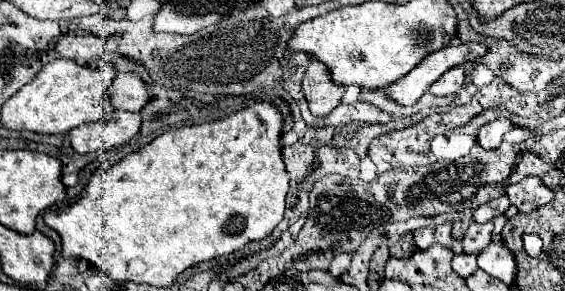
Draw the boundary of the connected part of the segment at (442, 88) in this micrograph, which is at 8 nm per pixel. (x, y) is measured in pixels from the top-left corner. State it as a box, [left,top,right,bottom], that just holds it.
[430,66,464,96]

